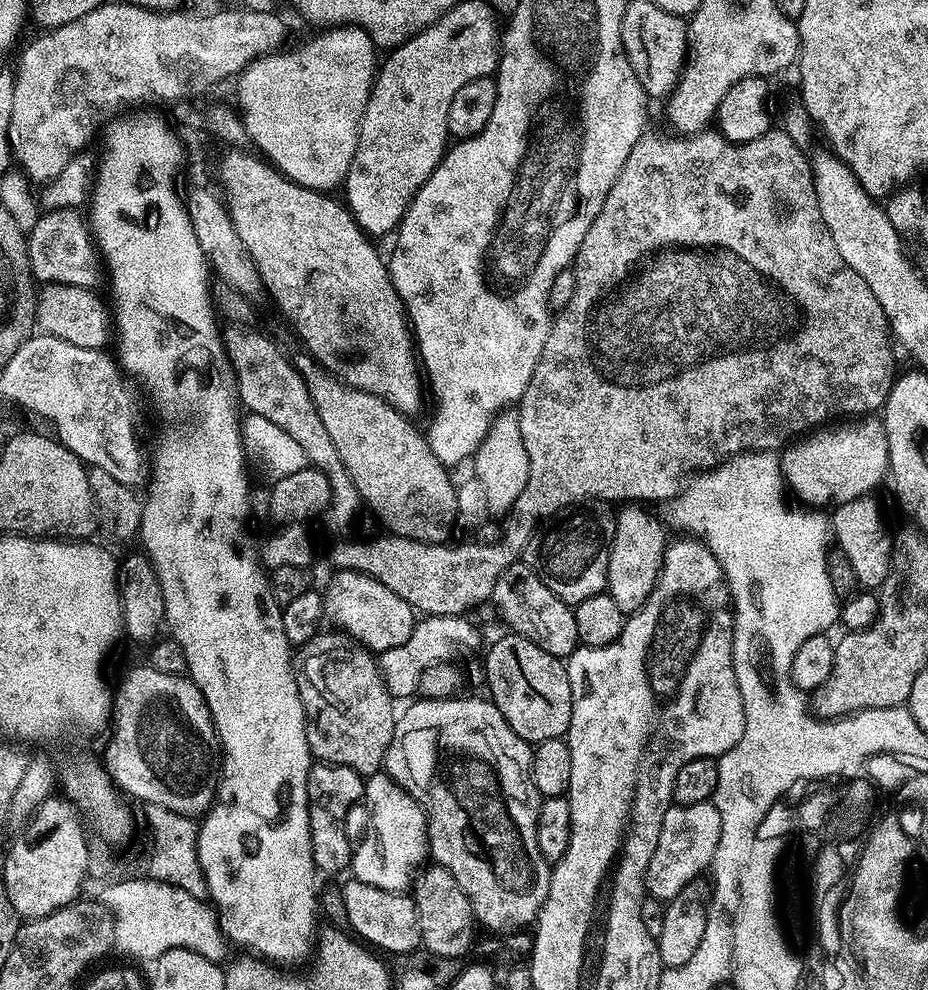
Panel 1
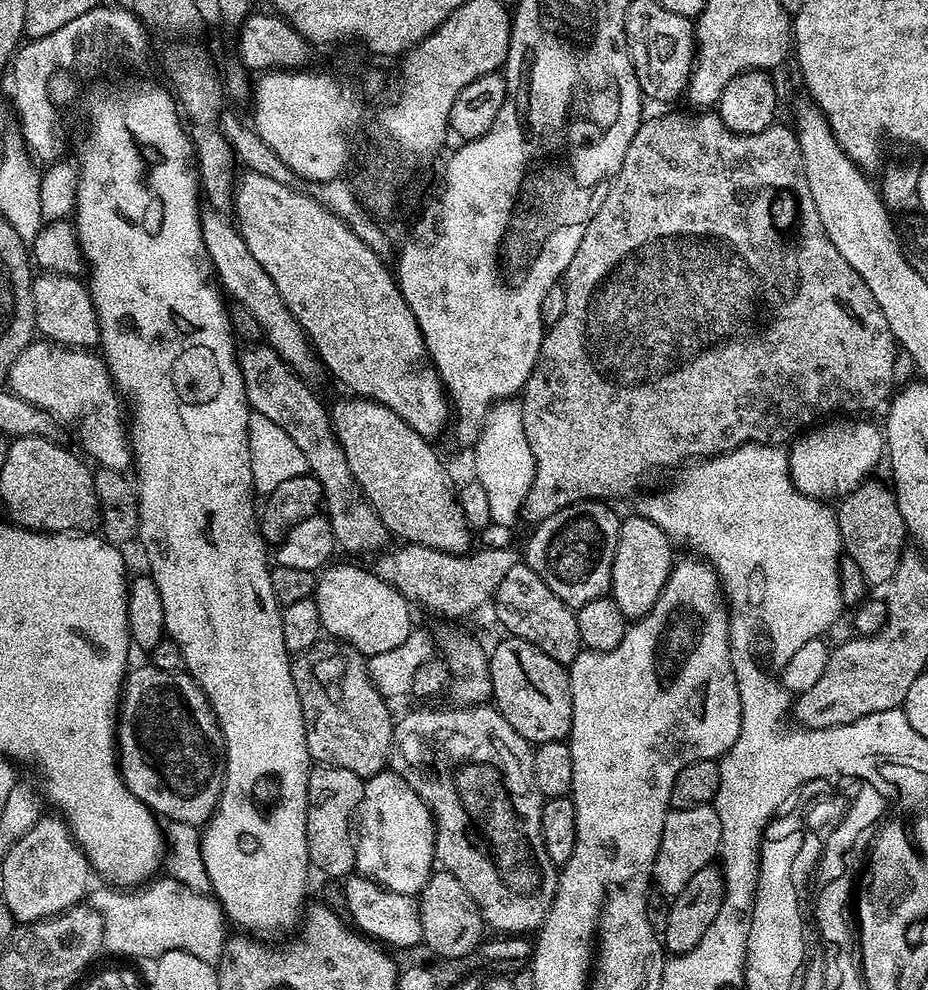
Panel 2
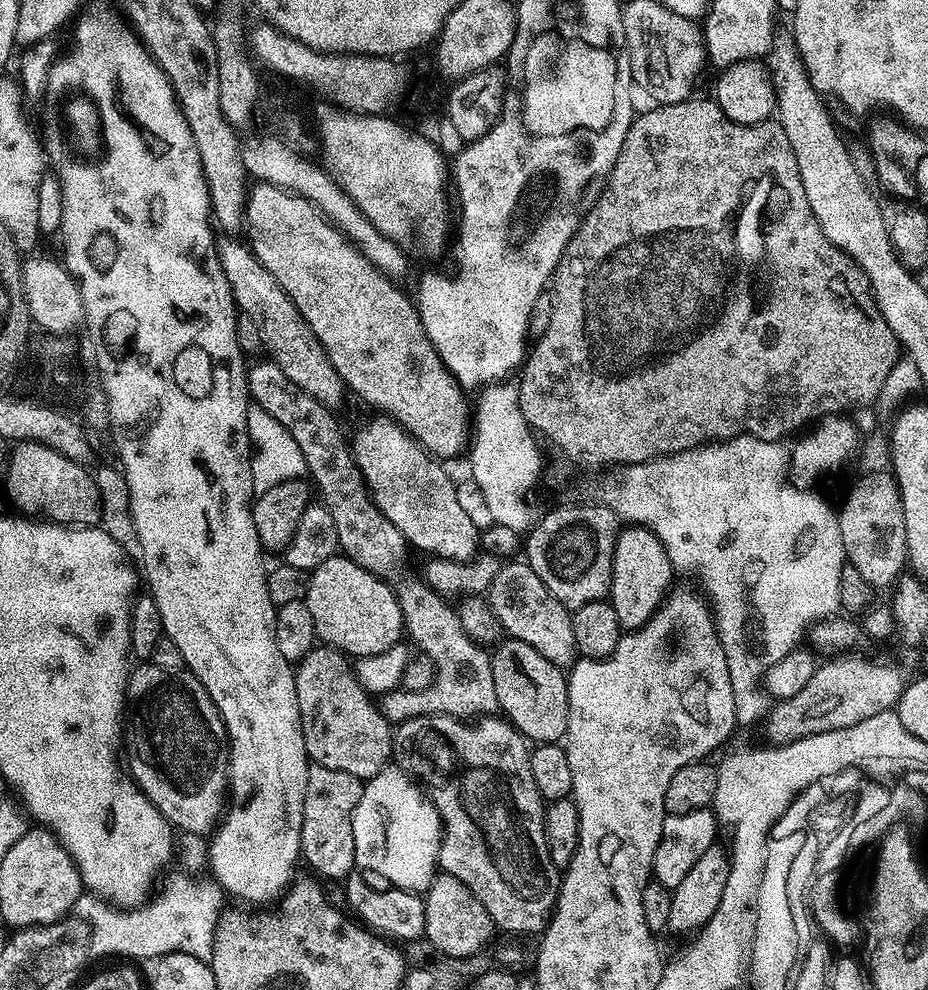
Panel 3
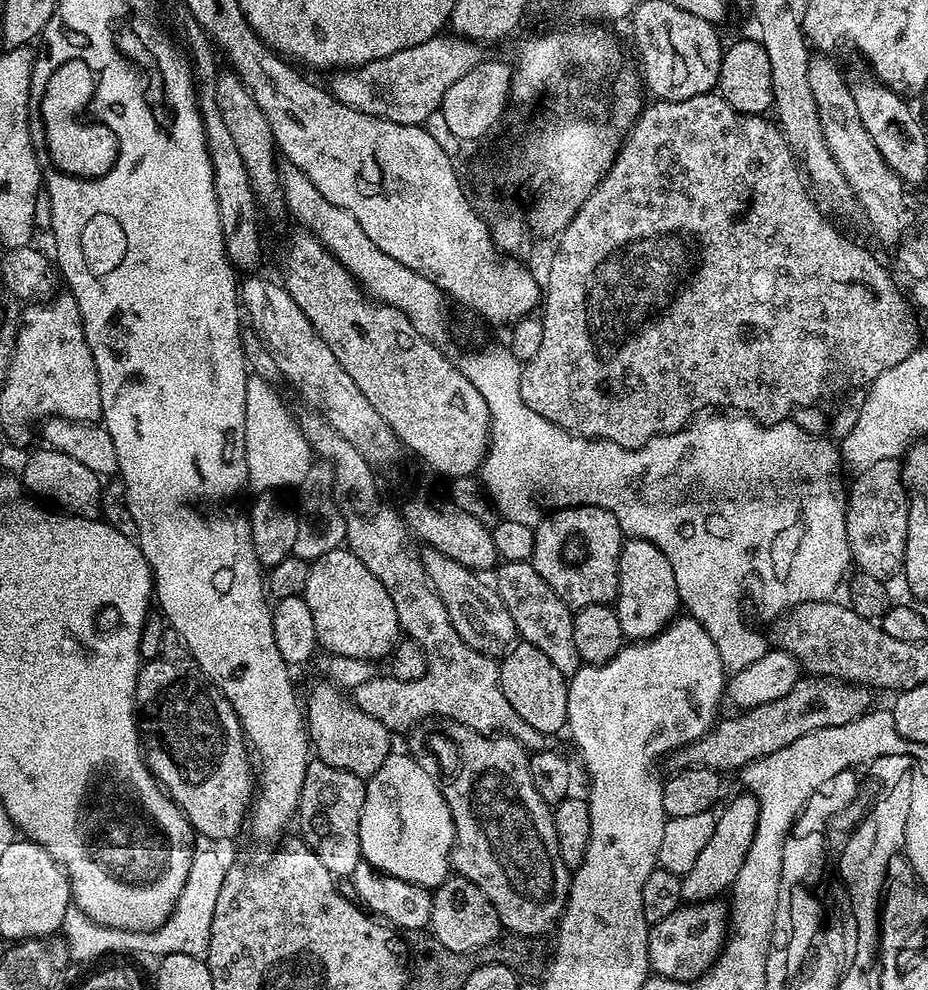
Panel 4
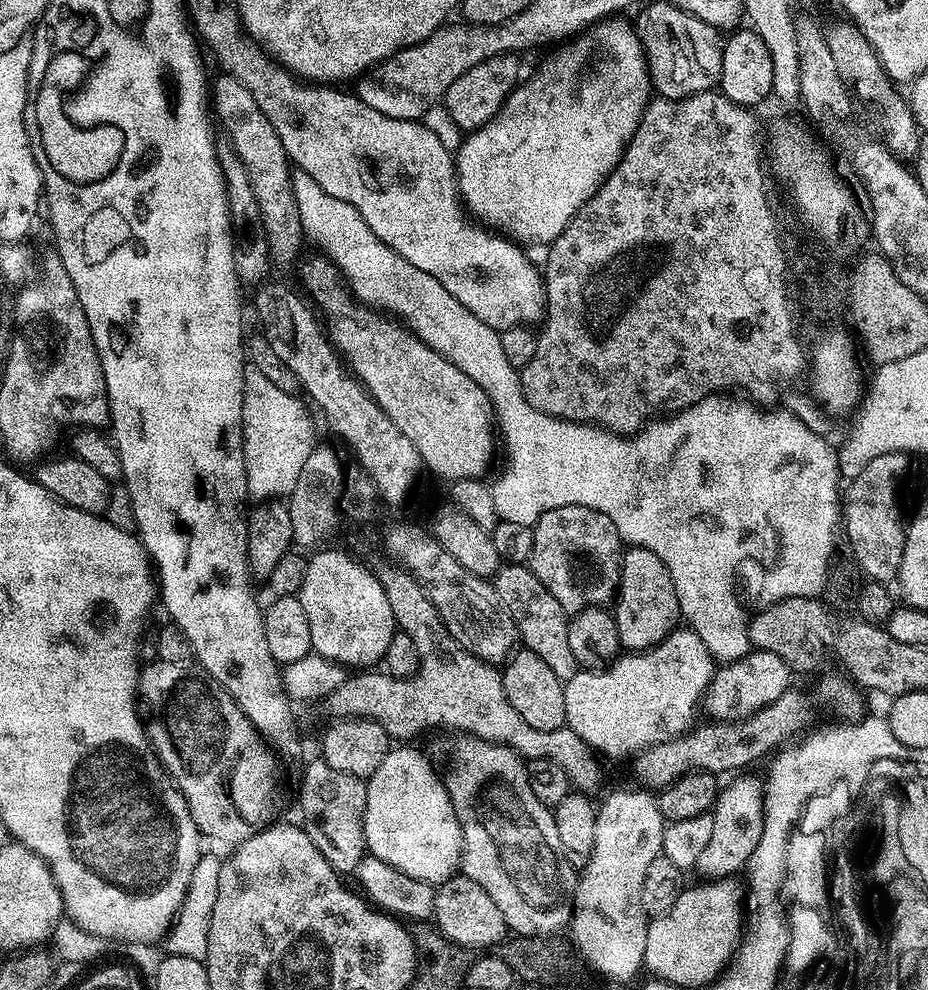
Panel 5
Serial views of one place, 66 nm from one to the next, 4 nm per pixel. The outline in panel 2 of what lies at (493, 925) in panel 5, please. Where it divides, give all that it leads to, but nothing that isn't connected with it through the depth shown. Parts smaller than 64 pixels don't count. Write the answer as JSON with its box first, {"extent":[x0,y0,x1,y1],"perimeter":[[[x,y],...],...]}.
{"extent":[419,870,486,958],"perimeter":[[[443,870],[433,871],[424,889],[419,892],[423,943],[430,950],[450,958],[466,957],[476,951],[485,939],[486,925],[474,898],[466,894],[466,886]]]}

